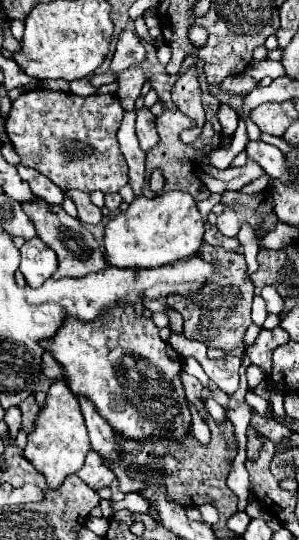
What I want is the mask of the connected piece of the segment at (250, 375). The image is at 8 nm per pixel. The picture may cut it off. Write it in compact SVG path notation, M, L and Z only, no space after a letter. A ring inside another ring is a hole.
M249 366L247 368L247 382L249 382L249 386L251 388L255 388L255 386L259 386L261 382L265 380L265 372L259 368L259 366Z

